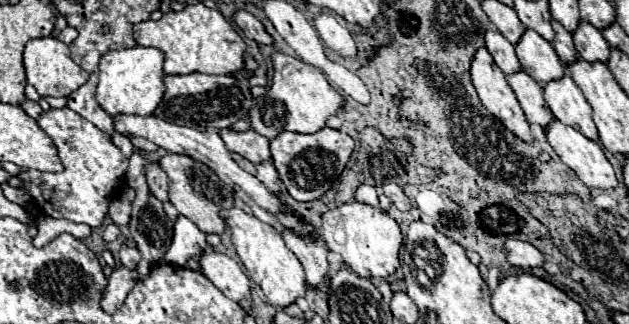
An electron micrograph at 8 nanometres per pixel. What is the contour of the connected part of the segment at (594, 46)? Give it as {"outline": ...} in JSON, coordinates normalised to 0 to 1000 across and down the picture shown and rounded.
{"outline":[[[922,71],[919,90],[909,102],[916,157],[922,182],[935,194],[963,194],[970,176],[970,139],[957,114],[957,102],[948,83],[938,83],[938,71]]]}

